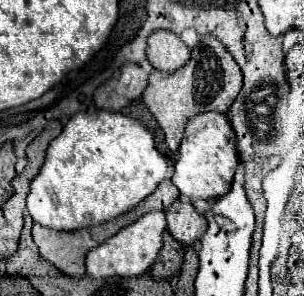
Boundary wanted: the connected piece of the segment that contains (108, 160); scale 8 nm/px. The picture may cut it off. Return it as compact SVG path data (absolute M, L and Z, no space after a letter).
M102 110L78 112L66 122L62 134L50 142L46 162L40 168L40 174L30 184L28 212L36 224L50 230L70 232L98 226L134 210L158 188L158 184L166 176L166 158L156 150L152 134L138 120L132 120L124 114L108 114Z

